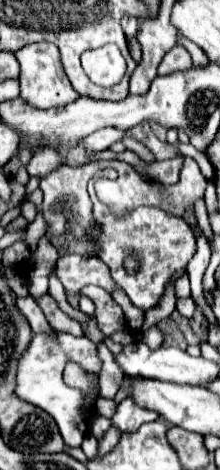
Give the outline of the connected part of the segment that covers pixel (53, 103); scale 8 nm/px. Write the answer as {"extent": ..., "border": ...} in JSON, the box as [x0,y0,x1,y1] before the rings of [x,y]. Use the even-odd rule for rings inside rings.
{"extent":[16,42,80,108],"border":[[[40,42],[40,44],[24,46],[22,50],[16,52],[16,58],[18,58],[20,68],[22,68],[22,72],[20,72],[20,96],[26,104],[30,104],[34,108],[56,108],[56,106],[66,106],[66,104],[80,98],[80,94],[70,86],[70,80],[64,74],[60,54],[58,54],[58,48],[54,44]]]}

